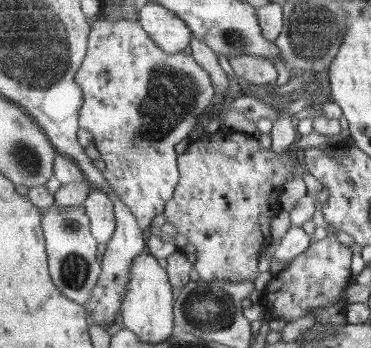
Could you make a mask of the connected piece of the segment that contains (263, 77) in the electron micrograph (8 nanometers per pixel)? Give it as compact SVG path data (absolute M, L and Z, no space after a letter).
M240 54L229 58L230 66L237 77L244 78L249 83L260 86L273 86L278 80L278 70L271 59L264 56Z

